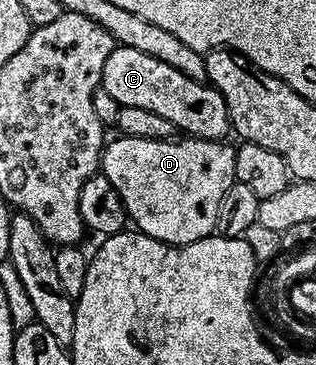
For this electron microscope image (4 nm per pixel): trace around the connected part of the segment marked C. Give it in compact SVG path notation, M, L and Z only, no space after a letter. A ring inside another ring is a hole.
M116 46L109 53L109 61L105 61L102 84L105 93L113 96L120 107L134 105L140 109L153 109L160 117L165 117L174 125L176 132L193 139L228 138L232 130L229 109L225 105L225 97L208 85L198 83L185 73L173 69L173 65L165 65L165 61L157 61L157 57L149 57L149 53L141 53L141 49L129 49Z

